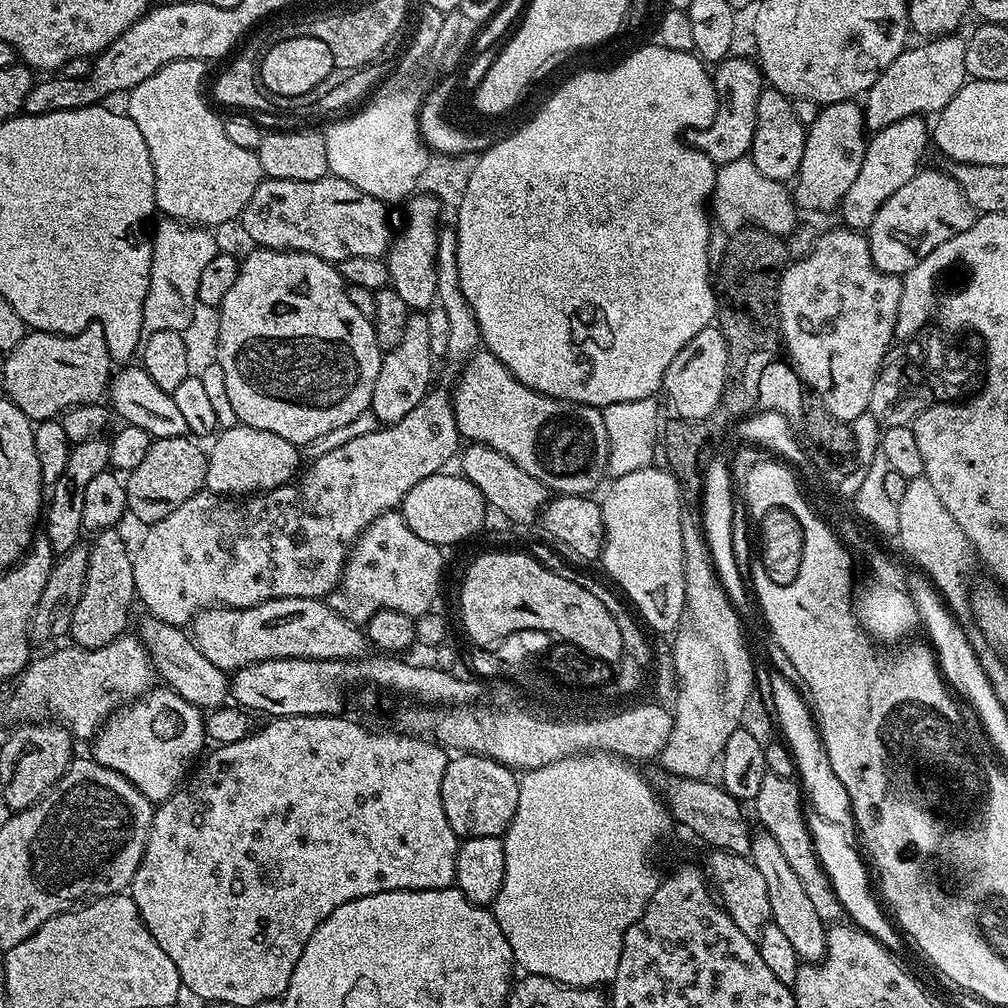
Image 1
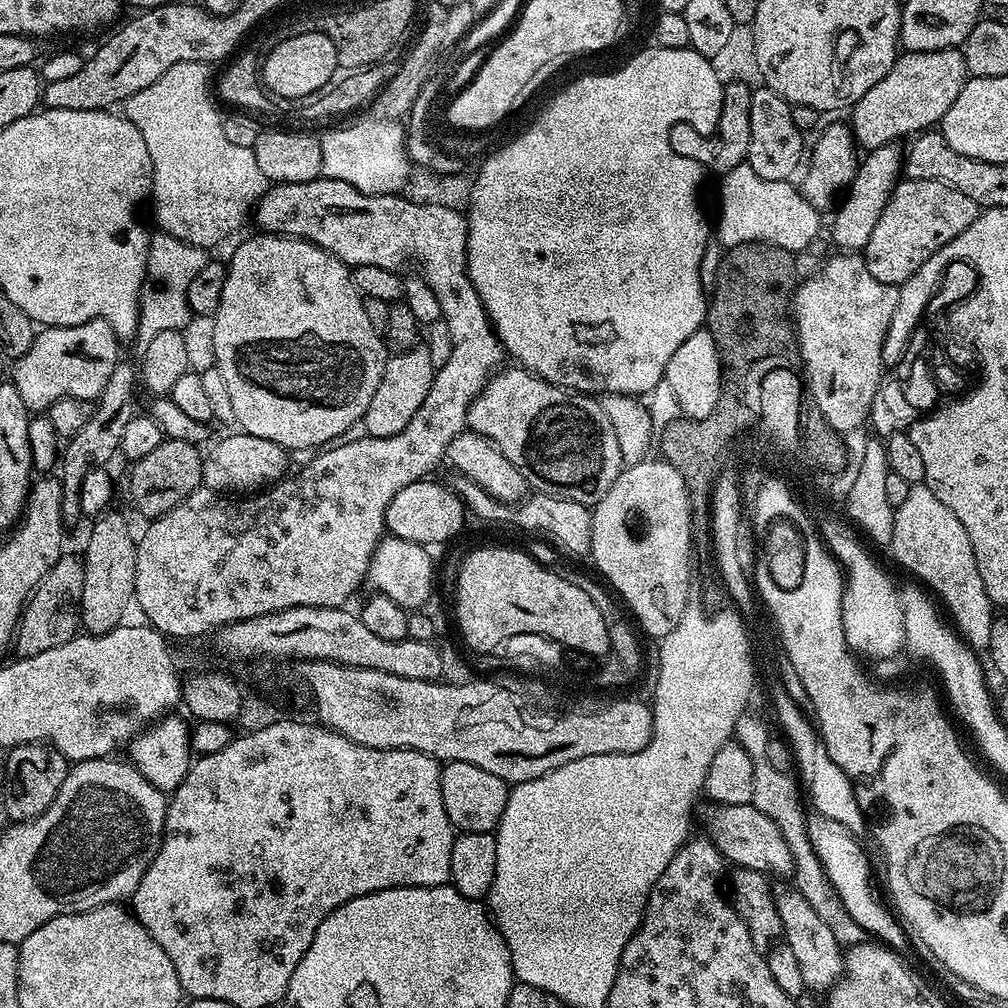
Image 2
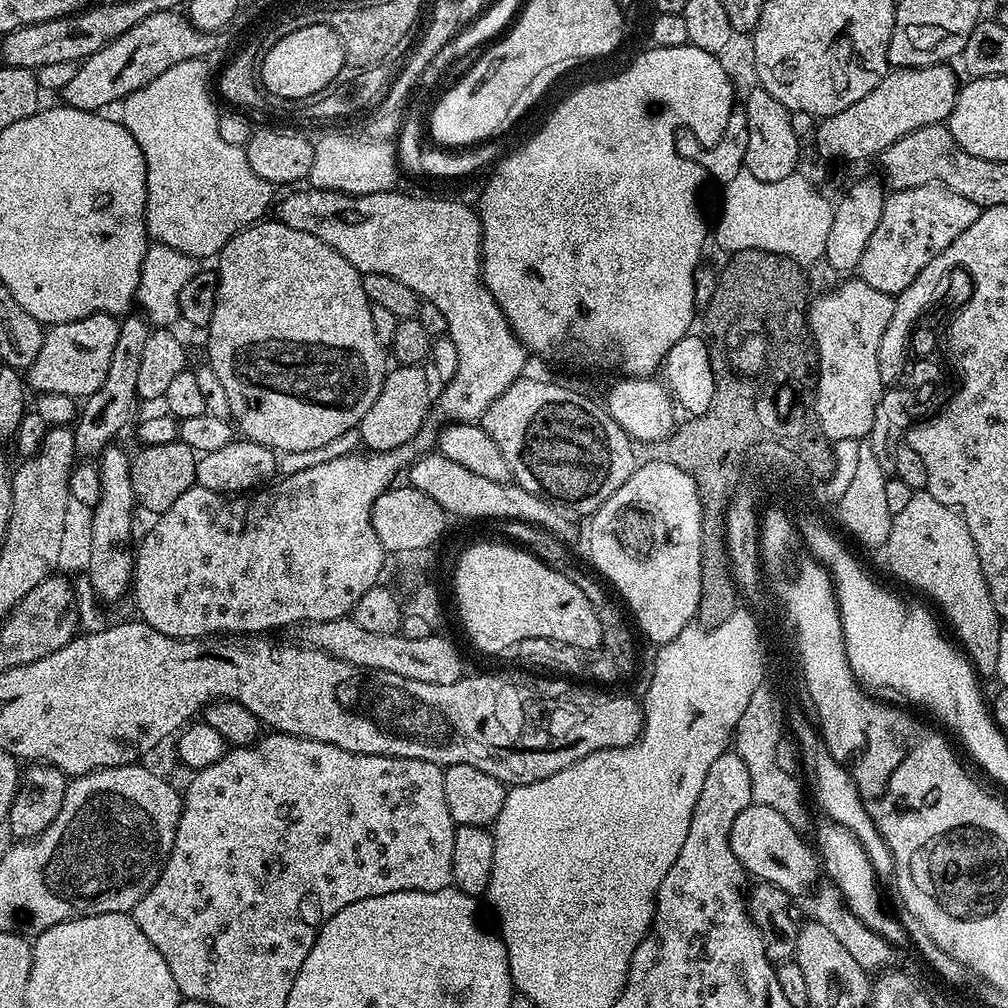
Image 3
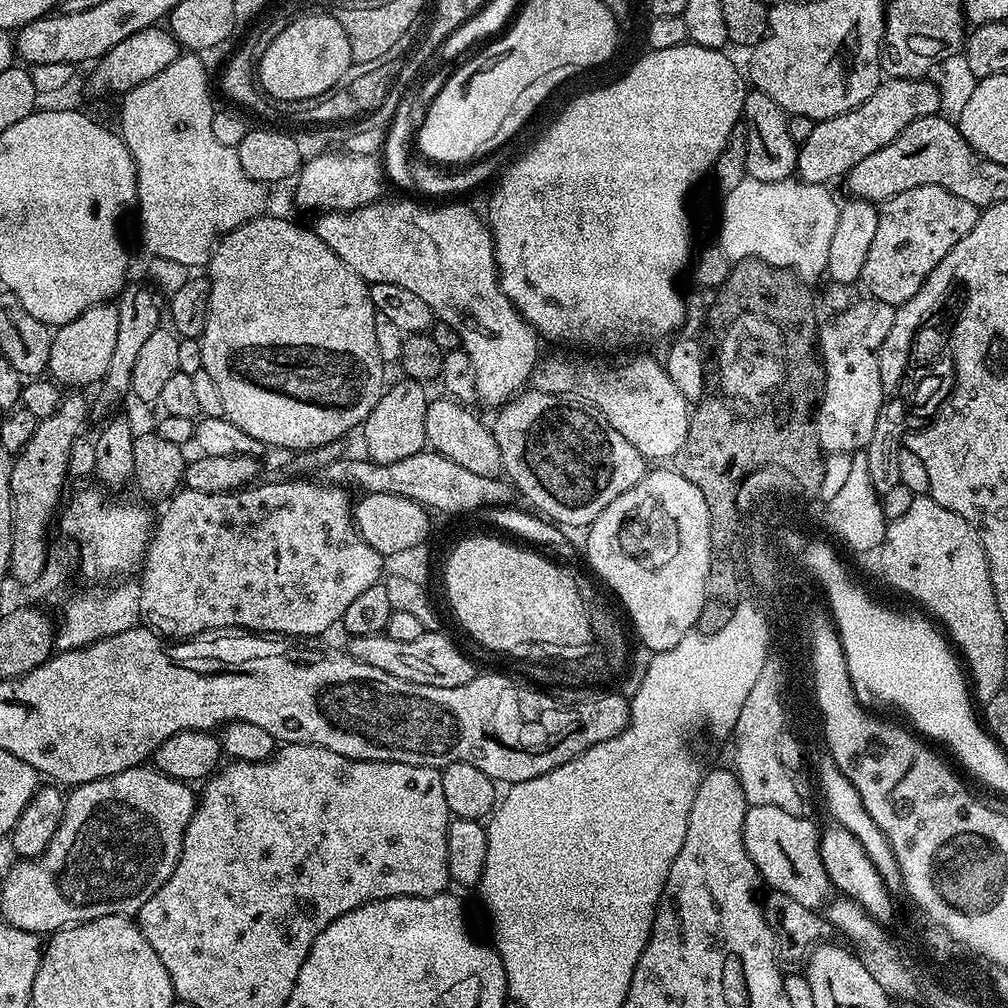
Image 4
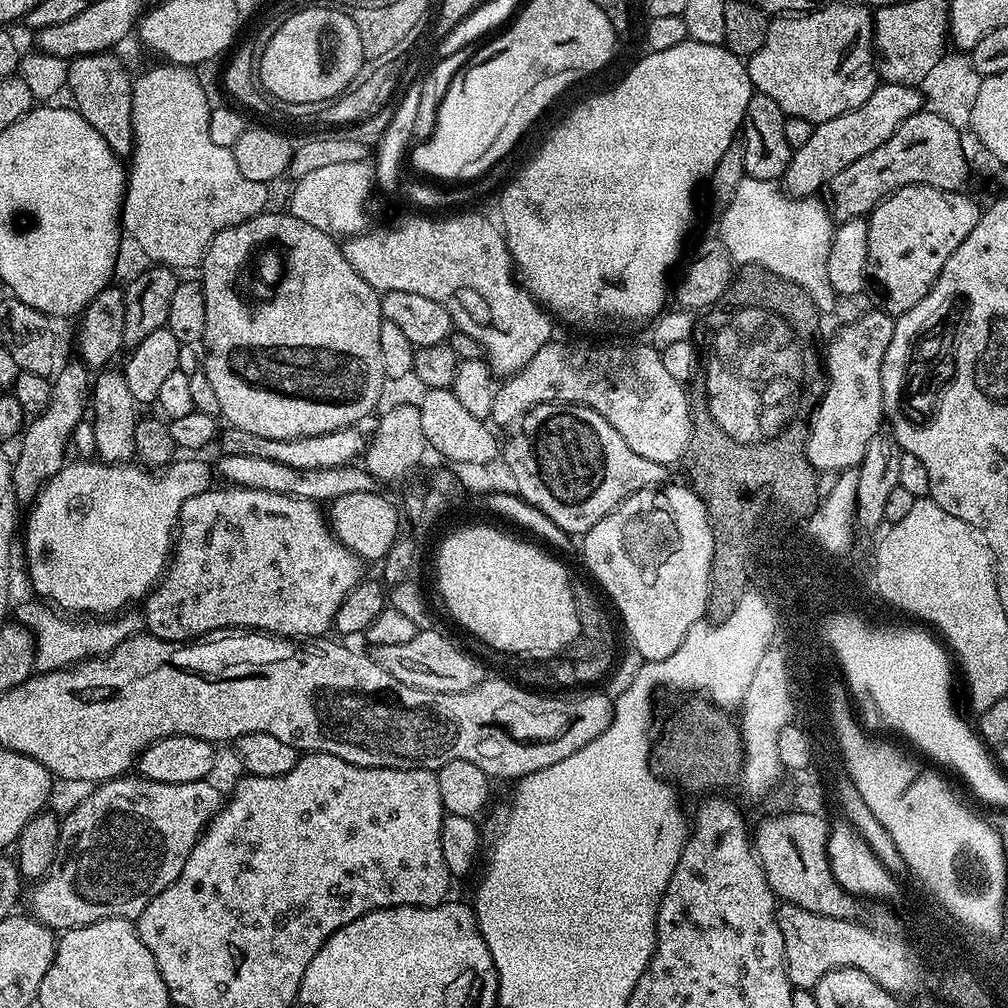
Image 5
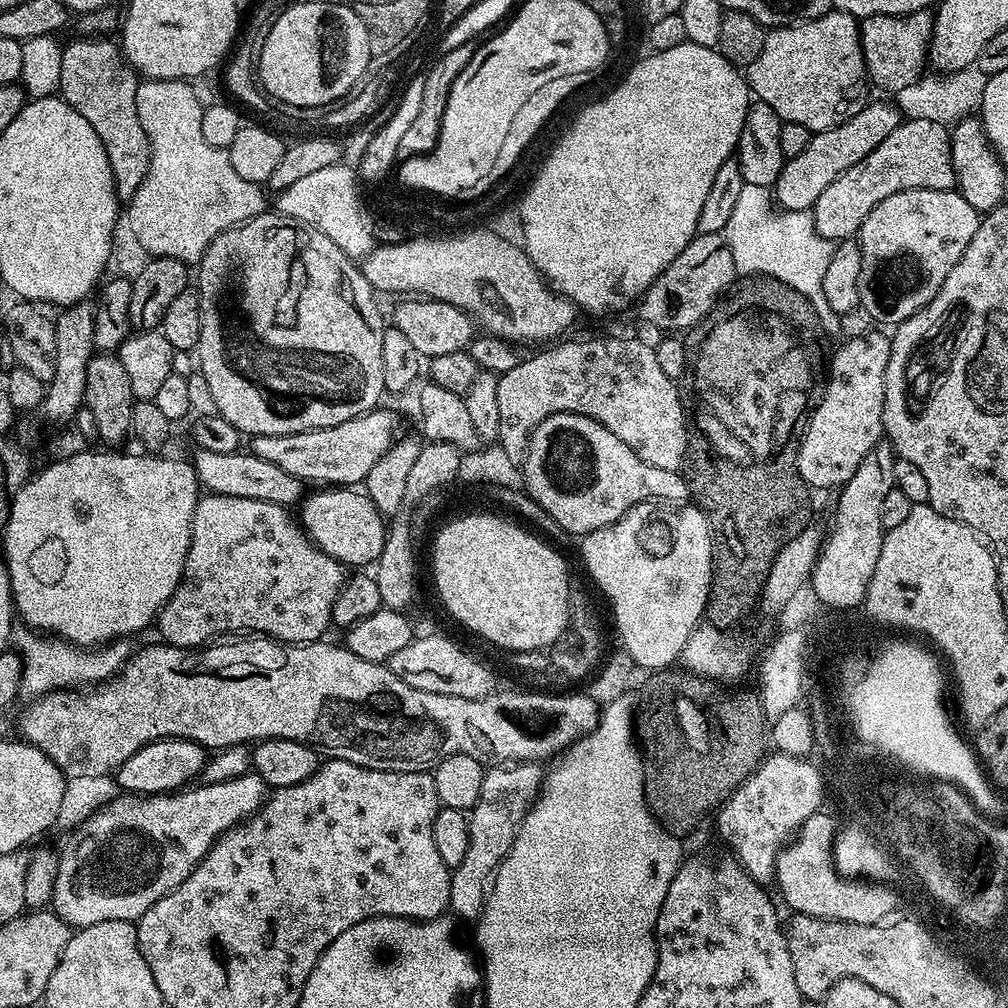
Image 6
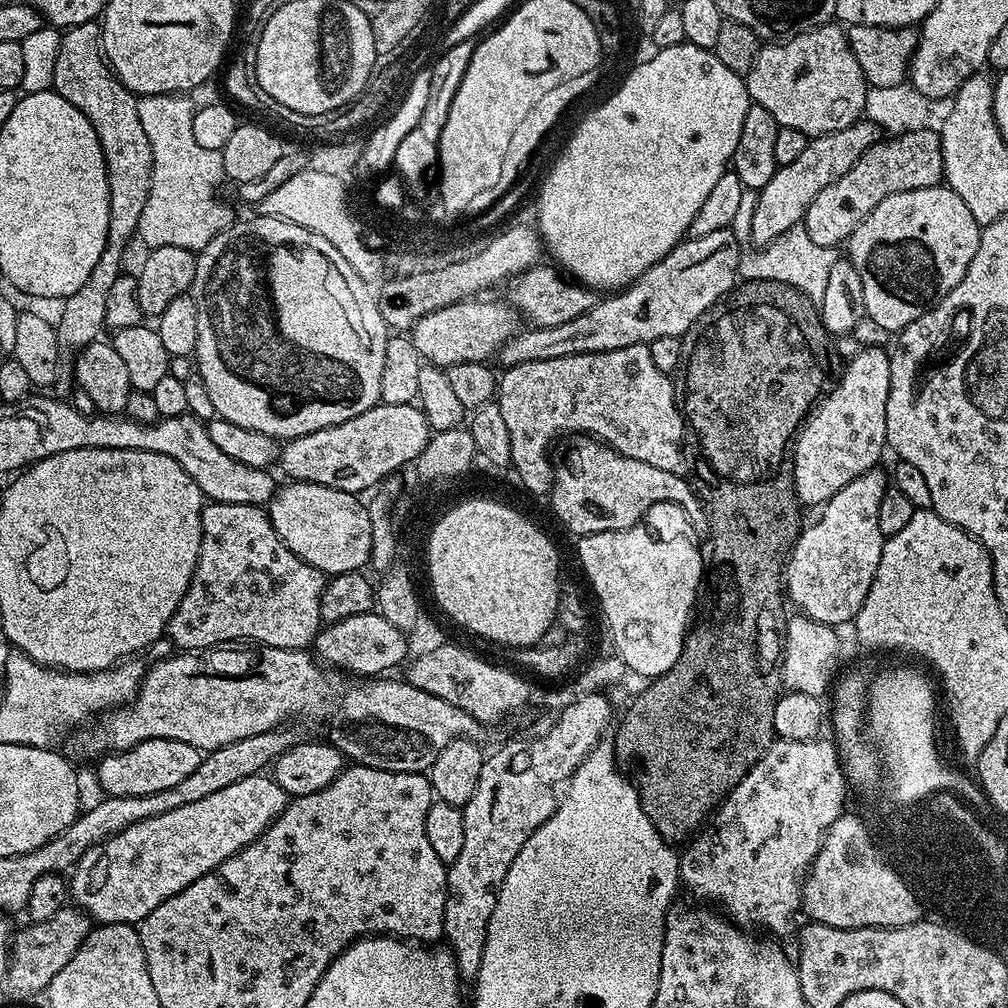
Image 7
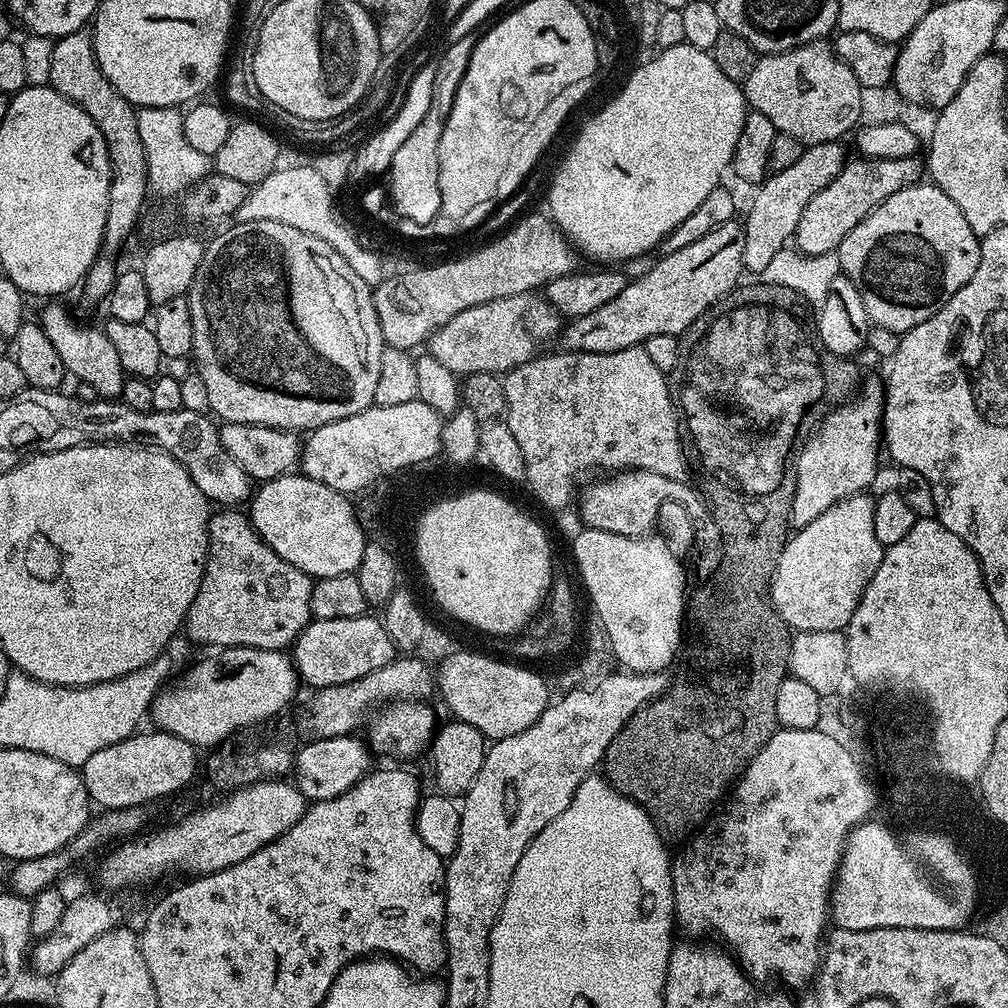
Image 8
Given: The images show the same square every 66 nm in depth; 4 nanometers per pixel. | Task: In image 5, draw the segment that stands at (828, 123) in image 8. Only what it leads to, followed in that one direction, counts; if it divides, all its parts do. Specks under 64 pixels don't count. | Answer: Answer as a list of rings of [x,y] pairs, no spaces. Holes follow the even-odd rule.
[[[828,4],[818,8],[773,19],[761,49],[746,60],[750,82],[756,92],[774,98],[785,116],[806,118],[806,122],[814,126],[862,106],[878,87],[872,38],[873,13],[860,4]]]

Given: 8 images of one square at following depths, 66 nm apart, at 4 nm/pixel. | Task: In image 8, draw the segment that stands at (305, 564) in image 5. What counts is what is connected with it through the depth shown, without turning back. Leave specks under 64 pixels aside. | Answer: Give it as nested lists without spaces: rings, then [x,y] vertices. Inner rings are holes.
[[[216,510],[211,513],[208,522],[208,561],[202,574],[202,582],[198,586],[198,594],[194,594],[194,602],[190,602],[188,616],[184,620],[183,631],[188,632],[188,636],[196,644],[213,644],[216,650],[226,648],[261,648],[262,650],[274,650],[275,652],[284,652],[291,649],[299,638],[301,630],[312,620],[312,607],[310,598],[312,597],[313,577],[307,576],[302,570],[298,570],[290,562],[278,558],[270,546],[266,546],[264,539],[257,534],[252,525],[251,519],[244,516],[240,510]]]

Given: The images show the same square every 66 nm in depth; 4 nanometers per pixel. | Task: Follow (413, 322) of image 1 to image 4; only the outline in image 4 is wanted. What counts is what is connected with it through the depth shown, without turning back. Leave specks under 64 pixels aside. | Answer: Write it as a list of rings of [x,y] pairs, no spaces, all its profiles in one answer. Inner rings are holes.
[[[400,378],[396,385],[381,392],[380,400],[370,410],[364,419],[364,448],[367,459],[374,464],[390,464],[402,462],[402,458],[410,458],[410,454],[425,451],[426,438],[426,410],[430,403],[430,396],[424,393],[425,385],[419,380]]]

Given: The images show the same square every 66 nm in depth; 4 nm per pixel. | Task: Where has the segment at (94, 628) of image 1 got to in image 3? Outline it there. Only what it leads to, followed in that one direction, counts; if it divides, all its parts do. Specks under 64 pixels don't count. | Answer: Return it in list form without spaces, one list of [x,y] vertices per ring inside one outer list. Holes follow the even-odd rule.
[[[108,447],[98,457],[101,498],[90,512],[92,514],[92,545],[88,548],[88,569],[86,569],[86,575],[97,600],[105,605],[129,595],[134,567],[134,548],[133,545],[128,545],[132,540],[132,508],[137,507],[136,495],[130,482],[132,462],[129,453],[126,454],[116,447]]]

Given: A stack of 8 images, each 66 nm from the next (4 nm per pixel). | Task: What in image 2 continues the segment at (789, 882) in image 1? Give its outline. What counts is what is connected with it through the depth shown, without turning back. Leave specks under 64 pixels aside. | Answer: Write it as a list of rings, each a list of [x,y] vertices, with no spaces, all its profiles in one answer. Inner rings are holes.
[[[777,887],[775,894],[778,918],[782,918],[784,931],[782,940],[798,957],[805,989],[812,991],[813,988],[814,991],[820,992],[819,994],[827,993],[828,989],[833,988],[836,981],[844,975],[844,952],[838,938],[834,938],[833,932],[818,919],[818,913],[810,907],[810,902],[806,902],[806,898],[802,898],[802,894],[796,891],[795,887]]]

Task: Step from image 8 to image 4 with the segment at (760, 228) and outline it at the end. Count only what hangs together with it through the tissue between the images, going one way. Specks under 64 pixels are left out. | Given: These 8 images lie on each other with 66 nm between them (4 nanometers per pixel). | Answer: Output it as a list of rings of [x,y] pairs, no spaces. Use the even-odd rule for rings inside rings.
[[[885,79],[876,87],[874,94],[870,94],[870,98],[854,110],[850,110],[846,114],[838,114],[829,120],[817,120],[813,123],[810,138],[806,138],[806,142],[799,145],[796,153],[796,172],[799,179],[806,183],[827,185],[831,182],[830,180],[836,180],[839,176],[840,179],[847,177],[849,170],[858,166],[858,162],[862,162],[862,158],[867,158],[870,154],[874,154],[874,150],[882,150],[882,146],[894,142],[894,138],[898,138],[898,134],[907,124],[923,116],[937,115],[940,111],[940,94],[931,79]]]

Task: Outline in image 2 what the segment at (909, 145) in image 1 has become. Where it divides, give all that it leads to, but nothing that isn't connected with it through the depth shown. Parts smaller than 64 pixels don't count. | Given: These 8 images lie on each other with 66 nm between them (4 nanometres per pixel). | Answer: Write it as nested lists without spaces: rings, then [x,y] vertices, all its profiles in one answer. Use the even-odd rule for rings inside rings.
[[[893,142],[881,148],[873,148],[859,161],[856,177],[843,193],[835,209],[836,217],[832,220],[832,240],[837,244],[837,249],[855,253],[867,249],[870,234],[874,234],[874,225],[878,218],[882,218],[886,202],[902,179],[904,157],[899,147],[899,143]]]

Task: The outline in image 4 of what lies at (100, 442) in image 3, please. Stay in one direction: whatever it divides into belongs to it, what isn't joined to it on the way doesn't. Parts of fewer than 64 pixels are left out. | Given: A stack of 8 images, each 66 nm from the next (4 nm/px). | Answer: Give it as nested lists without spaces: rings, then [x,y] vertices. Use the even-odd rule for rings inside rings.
[[[129,283],[118,297],[116,309],[118,310],[118,339],[114,341],[114,355],[110,357],[110,367],[106,369],[103,380],[98,385],[96,400],[94,396],[94,412],[100,416],[107,417],[113,411],[112,407],[132,390],[132,379],[134,378],[134,366],[138,354],[149,340],[154,330],[162,326],[162,302],[160,306],[161,293],[151,283],[132,284]],[[109,411],[109,412],[108,412]],[[108,412],[108,413],[107,413]]]

